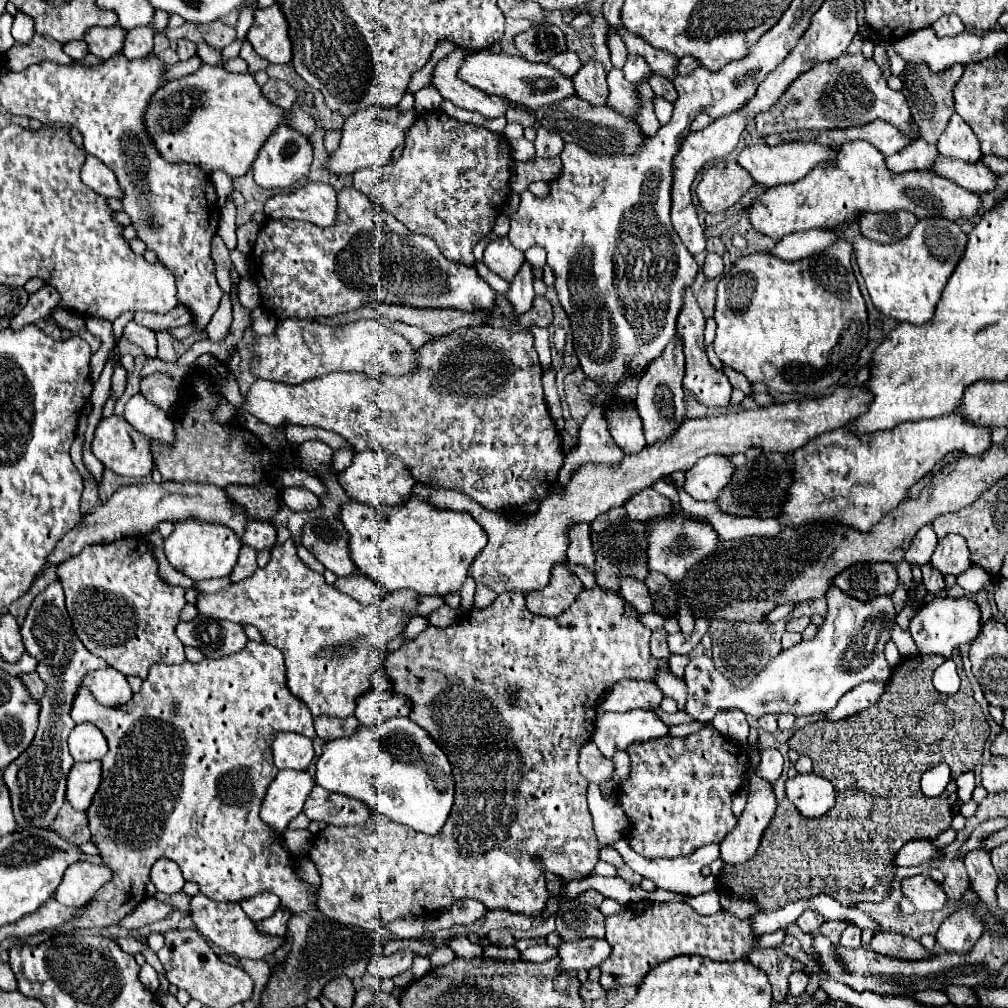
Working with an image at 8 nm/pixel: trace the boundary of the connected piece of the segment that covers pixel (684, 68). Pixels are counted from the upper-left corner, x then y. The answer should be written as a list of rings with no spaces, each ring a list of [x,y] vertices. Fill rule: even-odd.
[[[686,55],[686,57],[682,57],[682,59],[680,59],[678,73],[680,73],[680,75],[688,75],[688,73],[692,73],[692,71],[694,71],[694,69],[698,69],[698,67],[700,67],[700,63],[696,61],[696,57]]]

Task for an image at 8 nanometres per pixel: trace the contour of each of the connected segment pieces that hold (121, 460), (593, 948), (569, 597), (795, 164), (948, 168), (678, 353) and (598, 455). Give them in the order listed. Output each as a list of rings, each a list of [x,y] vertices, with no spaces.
[[[108,417],[102,419],[96,433],[94,433],[94,441],[92,441],[92,453],[102,461],[102,465],[110,471],[114,471],[116,475],[126,475],[126,477],[146,477],[152,473],[154,461],[152,461],[152,453],[150,453],[150,441],[146,439],[146,435],[138,433],[124,417]]]
[[[606,939],[566,941],[558,947],[558,955],[564,963],[564,969],[574,969],[574,971],[600,967],[610,953],[612,945]]]
[[[554,565],[548,587],[526,595],[526,605],[532,613],[552,617],[566,611],[582,591],[580,579],[564,565]]]
[[[794,141],[794,143],[782,143],[776,147],[770,147],[766,143],[754,145],[754,147],[746,147],[740,151],[738,155],[738,163],[762,185],[780,185],[780,183],[794,183],[800,181],[804,175],[808,175],[816,165],[834,159],[836,157],[836,149],[826,147],[826,145],[818,145],[818,143],[802,143],[802,141]]]
[[[938,155],[932,171],[936,171],[938,175],[958,183],[960,187],[974,191],[974,193],[982,193],[982,191],[992,191],[994,189],[994,181],[996,175],[984,167],[980,161],[978,163],[964,163],[964,161],[956,161],[956,159],[948,159]]]
[[[674,337],[664,349],[664,353],[648,363],[638,383],[636,409],[642,419],[646,445],[654,445],[658,439],[670,439],[678,431],[678,427],[686,421],[686,399],[682,379],[684,379],[684,353],[680,349],[680,339]]]
[[[594,407],[580,425],[576,449],[566,453],[564,465],[558,473],[558,481],[566,485],[568,477],[572,477],[572,469],[580,465],[598,463],[598,461],[608,461],[608,465],[616,465],[616,463],[620,465],[622,459],[624,459],[624,451],[614,443],[612,435],[608,433],[604,409]]]

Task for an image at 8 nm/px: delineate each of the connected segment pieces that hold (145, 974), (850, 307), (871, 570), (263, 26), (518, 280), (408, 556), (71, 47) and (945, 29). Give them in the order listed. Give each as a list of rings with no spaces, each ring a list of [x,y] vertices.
[[[144,965],[142,969],[140,969],[140,981],[152,991],[152,993],[156,993],[158,991],[158,987],[160,987],[160,979],[158,979],[158,973],[150,967],[150,965]]]
[[[838,239],[822,253],[814,253],[802,261],[782,261],[776,255],[756,253],[740,257],[730,273],[722,275],[716,297],[716,339],[714,351],[720,361],[742,375],[750,383],[766,383],[768,389],[780,393],[804,393],[828,389],[844,377],[858,361],[868,341],[868,313],[858,289],[850,259],[854,247]]]
[[[860,563],[844,569],[832,583],[858,601],[870,601],[878,595],[894,593],[896,569],[892,563]]]
[[[278,5],[270,9],[256,9],[248,39],[256,53],[270,63],[290,63],[292,47],[288,41],[288,23],[280,15]]]
[[[526,261],[522,265],[522,269],[518,271],[518,275],[514,277],[514,281],[510,283],[510,291],[506,293],[506,297],[514,305],[516,313],[526,313],[532,307],[532,301],[534,301],[534,287],[532,287],[532,283],[534,283],[532,265]]]
[[[410,497],[402,505],[376,509],[370,505],[362,505],[356,501],[348,501],[340,505],[340,521],[350,535],[350,557],[356,569],[380,583],[388,593],[398,589],[414,589],[424,595],[448,595],[460,591],[462,583],[468,577],[468,569],[474,557],[486,547],[488,535],[482,525],[468,511],[450,511],[450,509],[436,509],[426,501]]]
[[[68,41],[64,43],[64,53],[74,61],[80,61],[88,53],[88,47],[84,47],[84,41]]]
[[[944,15],[932,25],[936,37],[952,37],[964,31],[964,23],[956,15]]]

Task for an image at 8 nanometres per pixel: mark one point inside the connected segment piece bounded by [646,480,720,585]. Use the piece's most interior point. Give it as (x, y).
(675, 544)

